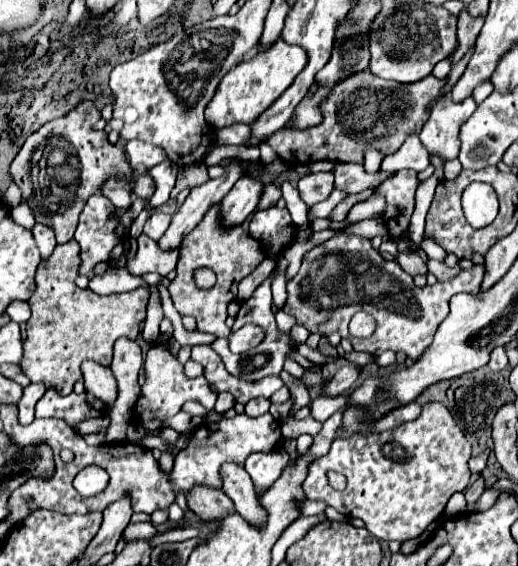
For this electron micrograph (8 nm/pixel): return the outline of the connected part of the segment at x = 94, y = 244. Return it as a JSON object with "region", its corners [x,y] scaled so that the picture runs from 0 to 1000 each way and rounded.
{"region":[[[183,345],[172,348],[145,408],[145,426],[156,433],[156,482],[172,486],[180,468],[191,461],[207,461],[214,440],[230,426],[222,419],[218,405],[226,398],[226,387],[210,387],[210,380],[222,380],[222,362],[199,348]]]}

